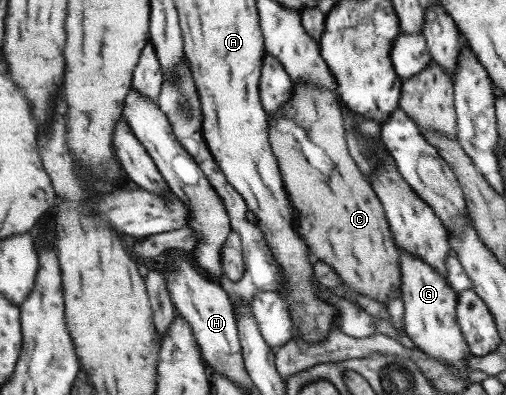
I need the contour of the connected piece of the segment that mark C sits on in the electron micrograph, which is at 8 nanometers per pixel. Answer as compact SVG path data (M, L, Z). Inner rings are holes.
M316 84L295 85L292 100L278 114L271 116L271 147L278 158L279 170L286 183L285 190L290 194L296 229L317 230L315 242L311 232L302 234L310 246L310 254L329 265L345 286L349 286L357 294L369 296L371 300L377 300L385 305L391 292L400 292L398 250L378 196L374 194L370 181L359 173L359 169L347 153L345 129L336 98L335 91L331 92Z

